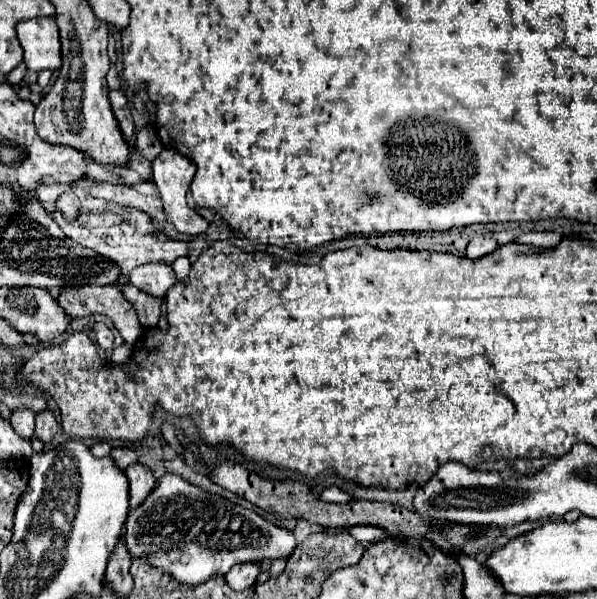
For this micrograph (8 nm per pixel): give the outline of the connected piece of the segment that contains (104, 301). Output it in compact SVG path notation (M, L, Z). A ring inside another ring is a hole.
M83 285L83 287L69 287L63 289L57 303L73 317L87 317L87 315L105 315L113 321L117 331L121 333L123 341L133 347L133 343L141 337L143 325L137 319L135 307L125 299L121 287L109 285Z

